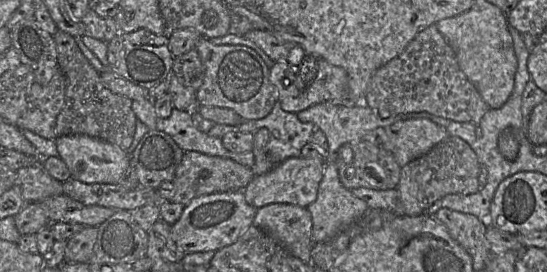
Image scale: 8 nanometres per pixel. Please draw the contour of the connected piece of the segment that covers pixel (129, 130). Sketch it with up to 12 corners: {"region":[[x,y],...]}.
{"region":[[53,35],[66,79],[57,137],[81,134],[126,151],[137,118],[75,38]]}

